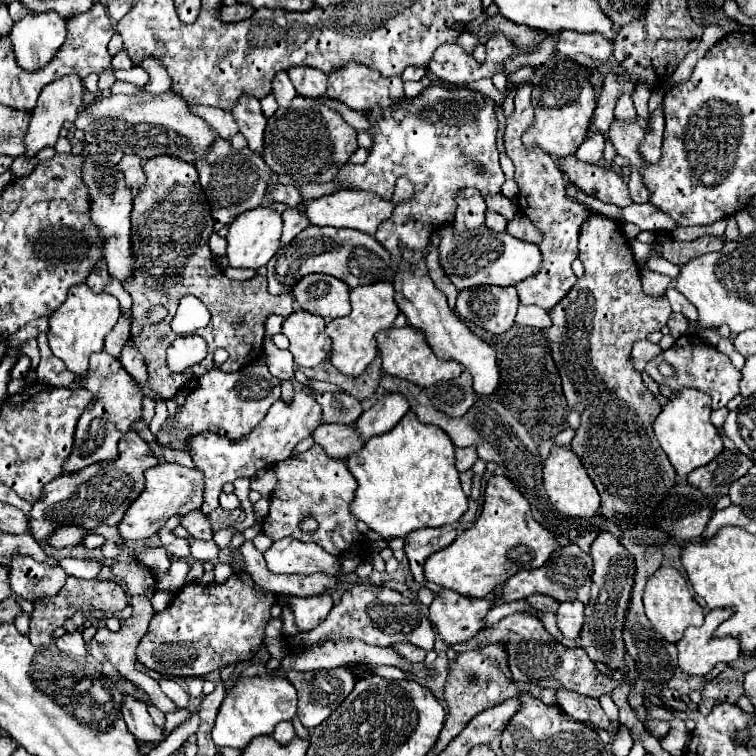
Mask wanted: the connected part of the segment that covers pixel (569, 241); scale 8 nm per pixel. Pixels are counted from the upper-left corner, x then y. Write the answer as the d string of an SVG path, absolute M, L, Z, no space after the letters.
M521 82L521 84L517 86L517 94L515 94L515 112L513 112L513 116L511 116L509 120L507 120L507 128L505 128L505 150L507 150L507 156L509 156L509 158L513 160L513 164L515 164L515 182L517 182L517 186L519 186L519 196L517 196L517 200L519 200L519 210L521 210L521 212L523 212L523 214L525 214L525 216L527 216L527 218L529 218L529 220L531 220L531 222L533 222L533 224L537 226L537 228L541 228L541 232L543 232L543 240L539 242L539 248L541 248L541 252L543 252L543 268L541 268L541 270L539 270L539 272L537 272L535 276L531 276L531 280L523 280L523 282L519 282L519 284L517 284L517 292L519 292L519 300L521 300L521 304L535 304L535 306L539 306L539 308L543 308L543 310L549 310L549 308L553 308L553 306L555 306L555 304L557 304L557 302L559 302L559 300L561 300L561 298L563 298L563 296L565 296L565 294L567 294L567 292L569 292L569 290L571 290L571 288L575 286L575 282L577 282L577 276L575 276L575 274L573 274L573 270L571 270L571 262L573 262L573 260L577 258L577 238L579 238L579 230L581 230L581 224L583 224L583 222L585 222L585 220L587 220L592 213L598 213L598 212L595 212L595 210L589 210L589 208L585 208L583 204L579 204L579 202L575 202L575 200L571 200L571 198L567 198L567 196L565 196L565 180L563 180L563 172L561 172L561 170L557 168L557 164L555 164L555 160L553 160L551 156L547 156L547 154L545 154L545 152L541 152L539 148L531 148L531 150L529 150L529 148L525 148L525 146L523 146L523 142L521 142L521 134L523 134L523 132L525 132L525 130L527 130L527 128L531 126L531 122L533 122L533 106L531 106L531 90L533 90L533 82Z

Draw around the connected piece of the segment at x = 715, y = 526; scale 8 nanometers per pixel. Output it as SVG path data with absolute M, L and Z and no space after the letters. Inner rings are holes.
M729 506L729 508L725 508L725 510L719 510L719 512L715 512L713 516L711 516L711 520L709 520L709 524L707 524L707 528L705 528L705 532L703 532L703 536L701 536L701 540L709 540L711 536L715 536L721 528L725 528L725 526L747 526L749 524L749 518L741 512L741 508L737 508L737 506Z

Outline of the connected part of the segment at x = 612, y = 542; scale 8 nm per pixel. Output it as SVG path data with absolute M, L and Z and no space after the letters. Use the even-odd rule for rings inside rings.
M599 530L599 536L591 544L593 558L593 584L591 584L591 600L585 606L585 624L581 630L581 646L587 650L589 658L601 664L611 666L613 670L625 668L625 642L621 636L625 610L631 598L631 584L635 574L635 564L629 552L621 546L619 538L609 530Z

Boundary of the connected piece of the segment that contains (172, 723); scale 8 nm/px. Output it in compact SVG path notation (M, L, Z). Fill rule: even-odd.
M181 708L181 710L177 710L177 712L173 712L173 714L167 714L167 724L165 724L165 734L169 734L175 726L179 726L181 722L183 722L183 716L185 716L185 720L189 718L189 712L187 712L187 708Z

